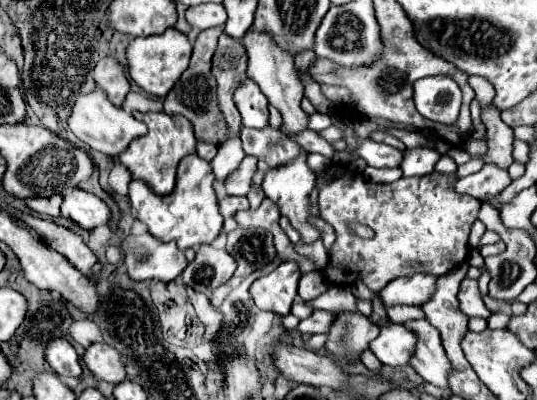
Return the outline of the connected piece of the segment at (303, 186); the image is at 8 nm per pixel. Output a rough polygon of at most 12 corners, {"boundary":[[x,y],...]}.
{"boundary":[[307,153],[287,167],[267,171],[265,197],[301,235],[303,243],[321,239],[309,221],[309,193],[317,177]]}

